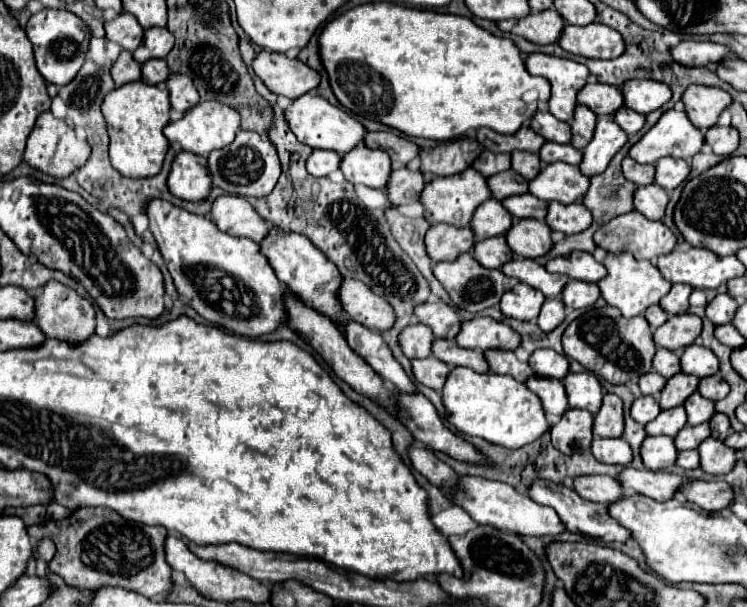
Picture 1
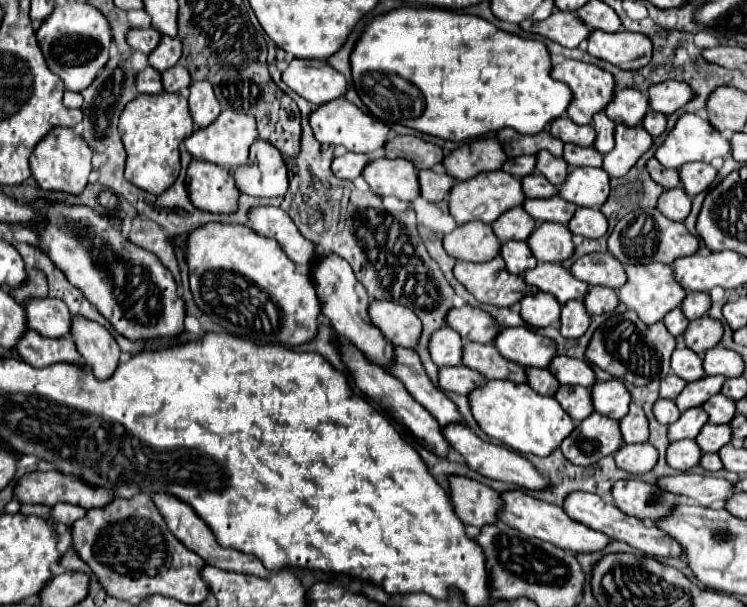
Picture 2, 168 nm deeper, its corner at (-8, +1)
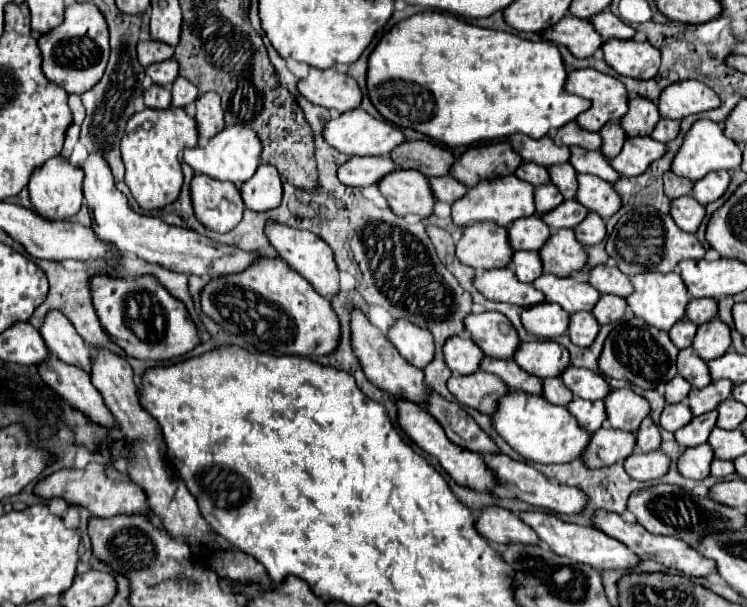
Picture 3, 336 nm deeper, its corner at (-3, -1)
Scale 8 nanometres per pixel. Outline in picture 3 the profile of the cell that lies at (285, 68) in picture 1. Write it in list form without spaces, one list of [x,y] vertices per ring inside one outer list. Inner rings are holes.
[[[311,68],[305,80],[299,80],[299,92],[313,104],[325,106],[329,110],[345,112],[361,106],[363,92],[355,78],[337,68],[315,70]]]

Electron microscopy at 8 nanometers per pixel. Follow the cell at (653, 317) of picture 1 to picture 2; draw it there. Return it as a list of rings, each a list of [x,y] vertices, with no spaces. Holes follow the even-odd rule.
[[[674,308],[672,312],[668,312],[664,316],[664,324],[672,336],[680,336],[684,332],[684,328],[688,326],[688,318],[682,314],[680,308]]]

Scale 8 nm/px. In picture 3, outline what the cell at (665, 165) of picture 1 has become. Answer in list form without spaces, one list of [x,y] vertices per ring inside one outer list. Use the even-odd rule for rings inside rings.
[[[719,170],[719,172],[711,172],[707,174],[707,178],[701,178],[695,182],[695,190],[693,190],[693,198],[701,204],[709,204],[719,200],[731,182],[731,174],[727,170]]]

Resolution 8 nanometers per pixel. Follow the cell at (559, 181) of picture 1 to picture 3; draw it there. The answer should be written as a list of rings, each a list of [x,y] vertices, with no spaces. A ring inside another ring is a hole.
[[[579,174],[577,182],[577,200],[583,202],[583,206],[587,206],[591,212],[599,212],[603,220],[609,220],[621,208],[621,196],[609,182],[591,174]]]

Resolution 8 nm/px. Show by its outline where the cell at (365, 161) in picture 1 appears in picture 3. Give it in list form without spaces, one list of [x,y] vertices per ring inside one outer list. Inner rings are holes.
[[[395,170],[395,174],[387,174],[387,178],[379,182],[379,190],[397,216],[417,214],[425,220],[433,214],[437,202],[427,176],[417,170]]]

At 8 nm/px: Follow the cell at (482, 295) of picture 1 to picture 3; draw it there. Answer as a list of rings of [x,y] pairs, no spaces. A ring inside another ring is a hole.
[[[511,268],[487,270],[483,274],[477,274],[475,286],[485,298],[495,302],[509,302],[523,308],[545,302],[545,294],[535,290],[531,284],[519,282]]]

